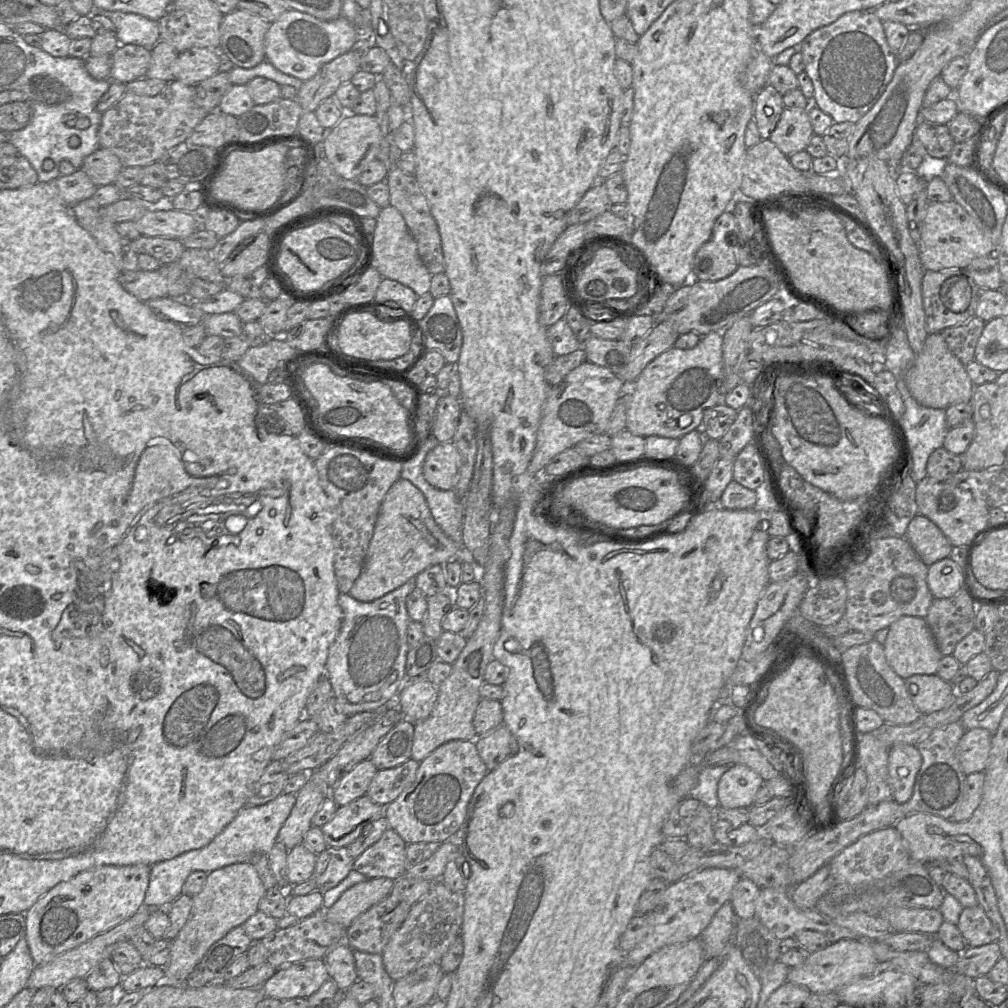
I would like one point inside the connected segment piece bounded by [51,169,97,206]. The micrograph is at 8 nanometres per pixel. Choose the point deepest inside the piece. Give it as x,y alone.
76,187

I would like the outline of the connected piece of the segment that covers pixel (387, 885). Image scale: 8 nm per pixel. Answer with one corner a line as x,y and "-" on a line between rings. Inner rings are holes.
375,878
347,889
333,906
326,910
331,923
348,929
351,923
370,907
386,898
393,888
393,880

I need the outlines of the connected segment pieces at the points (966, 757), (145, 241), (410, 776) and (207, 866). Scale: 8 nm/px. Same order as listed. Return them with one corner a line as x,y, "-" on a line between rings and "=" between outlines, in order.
974,728
962,736
957,746
957,757
966,775
984,772
992,737
993,734
984,728
=
141,236
131,241
131,248
139,254
148,254
161,264
177,262
185,250
177,239
=
409,759
397,767
377,771
366,796
381,806
389,805
412,784
418,767
419,762
=
281,793
266,804
254,807
244,806
208,845
152,865
143,908
167,908
182,894
186,879
194,871
209,873
228,865
247,863
251,855
257,852
268,856
295,802
296,794

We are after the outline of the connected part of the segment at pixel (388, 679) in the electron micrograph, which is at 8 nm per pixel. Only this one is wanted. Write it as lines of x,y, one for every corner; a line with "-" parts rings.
412,579
371,602
358,601
349,593
339,594
338,604
343,620
328,650
326,674
333,696
347,717
373,711
381,706
397,706
397,694
408,680
405,666
409,651
407,627
410,618
406,598
415,588
415,580

